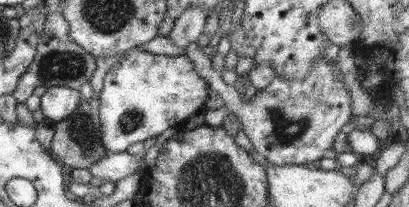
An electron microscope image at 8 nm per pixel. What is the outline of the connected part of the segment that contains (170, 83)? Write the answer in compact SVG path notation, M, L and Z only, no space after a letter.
M135 47L104 75L98 94L100 145L106 154L125 152L132 144L160 135L167 128L181 127L202 106L212 103L206 81L194 71L184 55L154 55Z

